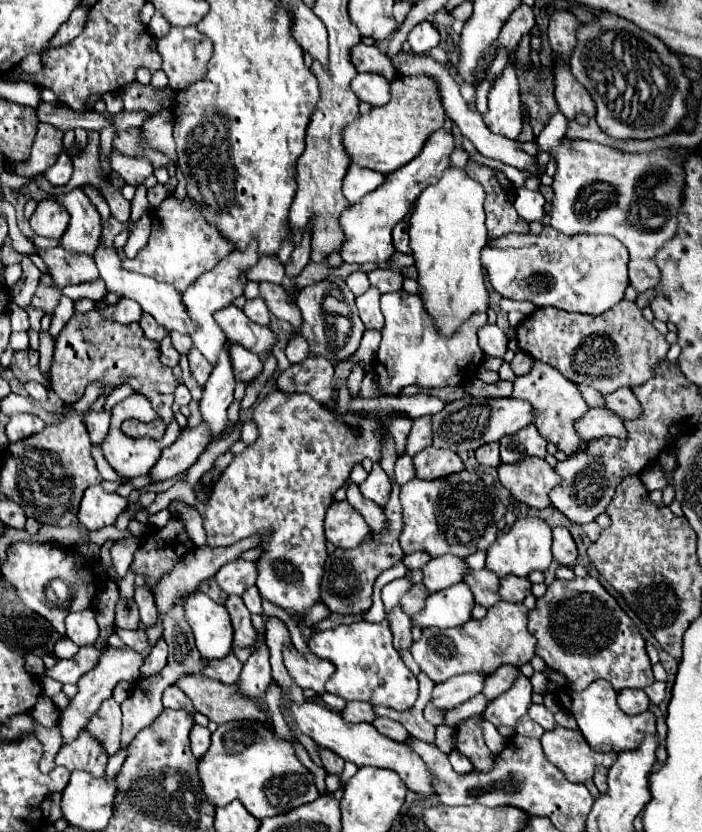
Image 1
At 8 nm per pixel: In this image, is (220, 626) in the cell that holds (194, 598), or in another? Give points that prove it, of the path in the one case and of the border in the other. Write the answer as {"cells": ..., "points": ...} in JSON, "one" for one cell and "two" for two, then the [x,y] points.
{"cells":"one","points":[[201,616],[207,626]]}

